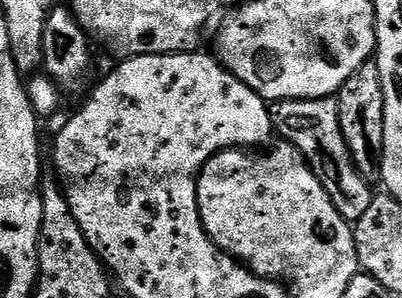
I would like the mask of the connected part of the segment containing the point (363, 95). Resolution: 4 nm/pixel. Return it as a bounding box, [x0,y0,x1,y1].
[336,61,385,182]

